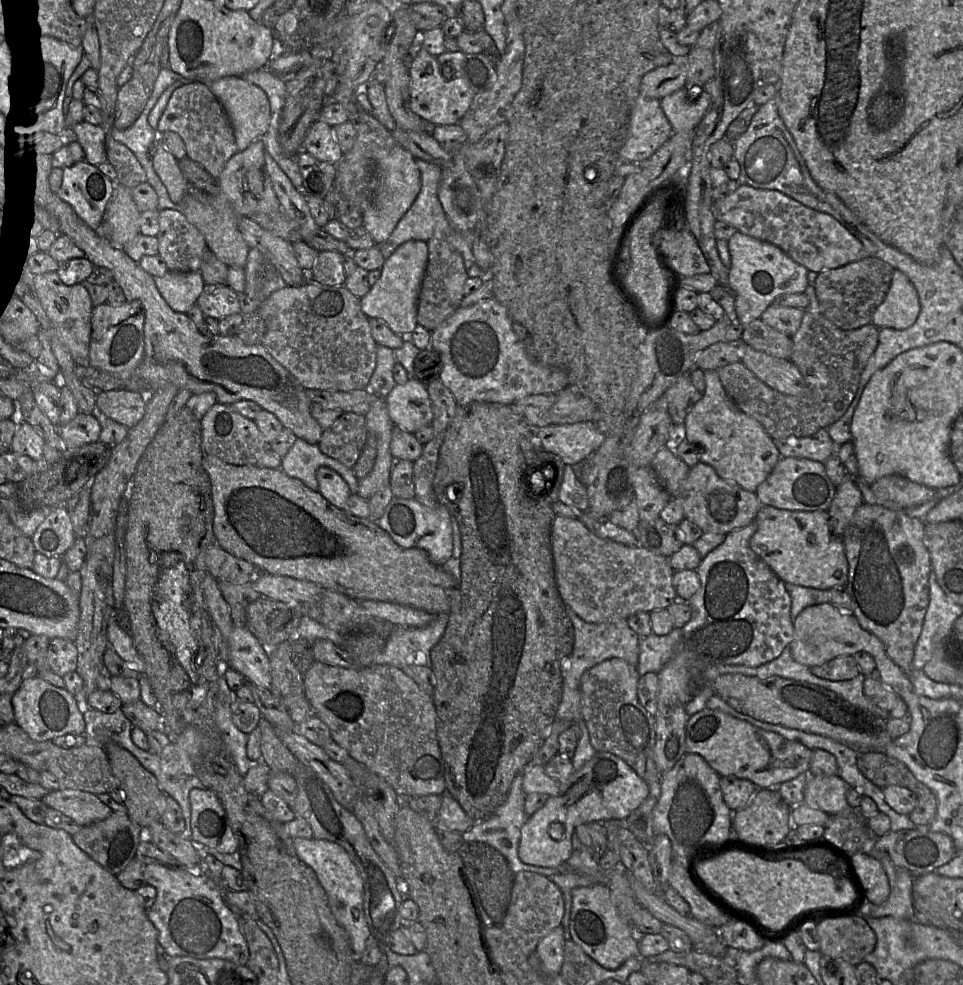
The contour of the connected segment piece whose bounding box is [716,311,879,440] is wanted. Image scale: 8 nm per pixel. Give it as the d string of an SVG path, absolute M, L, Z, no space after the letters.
M804 311L801 325L791 336L791 340L792 352L789 360L799 369L805 381L805 389L800 395L785 395L772 389L741 362L731 363L716 370L726 394L743 413L758 421L773 440L811 436L845 414L857 393L861 373L877 348L879 329L873 324L868 324L854 330L842 330L822 313Z

